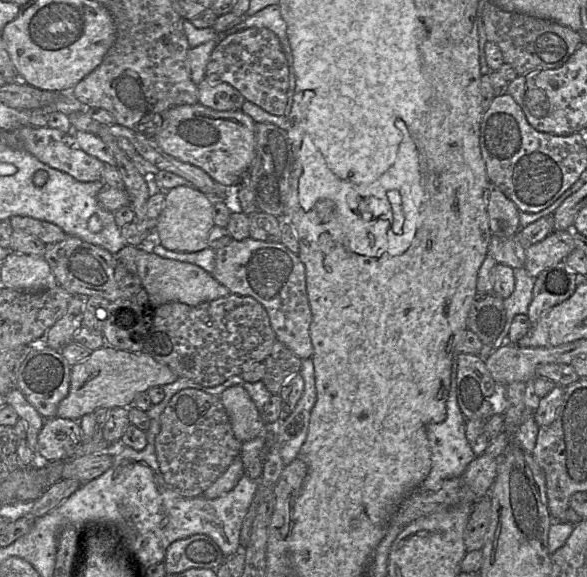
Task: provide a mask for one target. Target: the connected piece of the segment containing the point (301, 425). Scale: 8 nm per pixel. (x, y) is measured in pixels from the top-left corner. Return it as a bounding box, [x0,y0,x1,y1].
[270,358,316,465]

